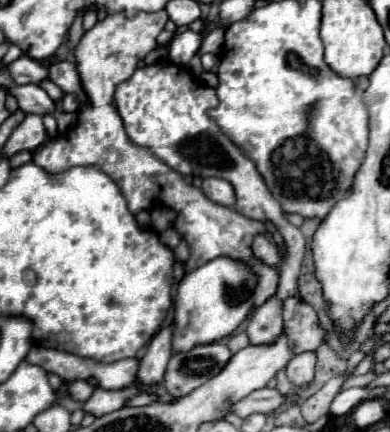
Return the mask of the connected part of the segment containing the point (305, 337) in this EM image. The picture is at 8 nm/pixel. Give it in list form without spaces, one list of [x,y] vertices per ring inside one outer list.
[[[295,295],[283,301],[283,331],[293,355],[315,351],[325,339],[313,307]]]

